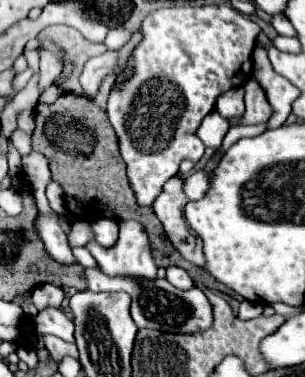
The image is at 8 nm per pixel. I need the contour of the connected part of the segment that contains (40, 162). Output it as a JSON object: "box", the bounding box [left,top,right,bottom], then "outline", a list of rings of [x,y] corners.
{"box":[23,153,52,214],"outline":[[[31,153],[31,155],[23,157],[23,171],[29,173],[29,177],[31,177],[33,195],[37,199],[37,207],[39,210],[46,214],[52,213],[45,194],[47,183],[51,181],[51,173],[49,173],[47,159],[41,153]]]}

